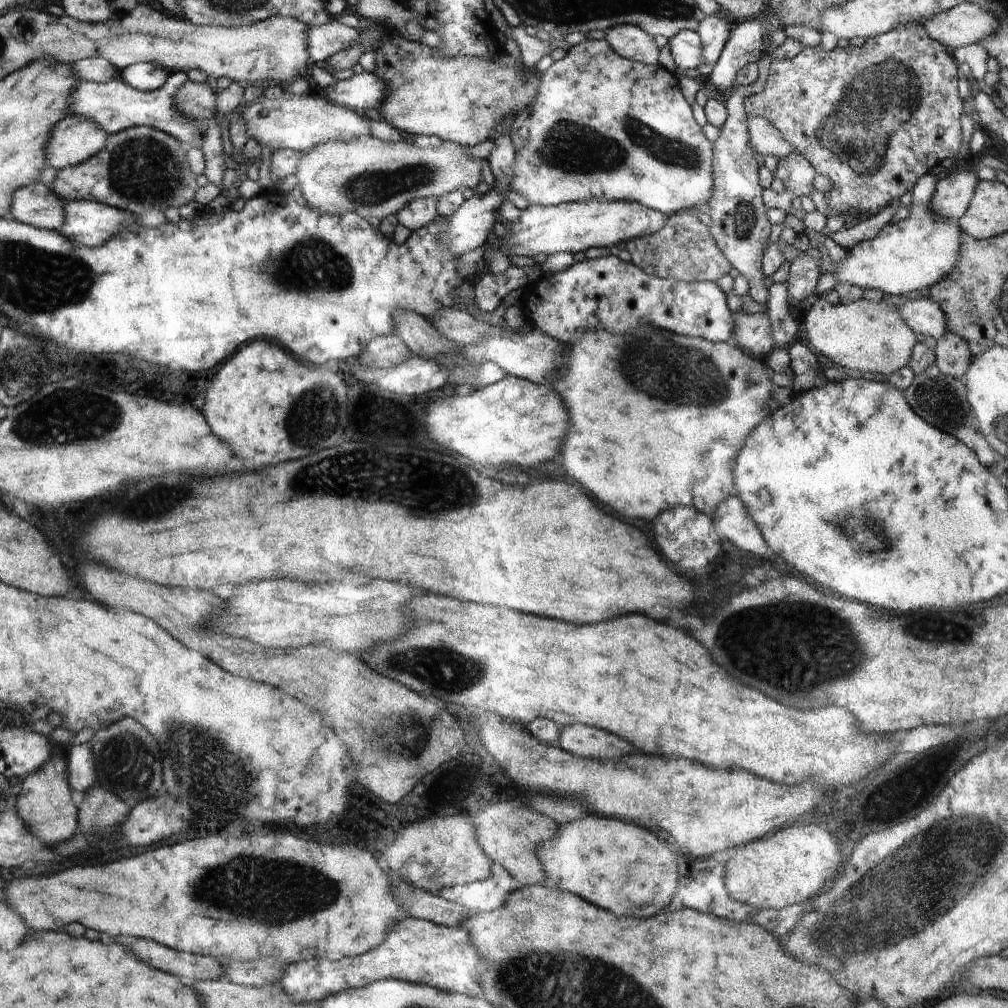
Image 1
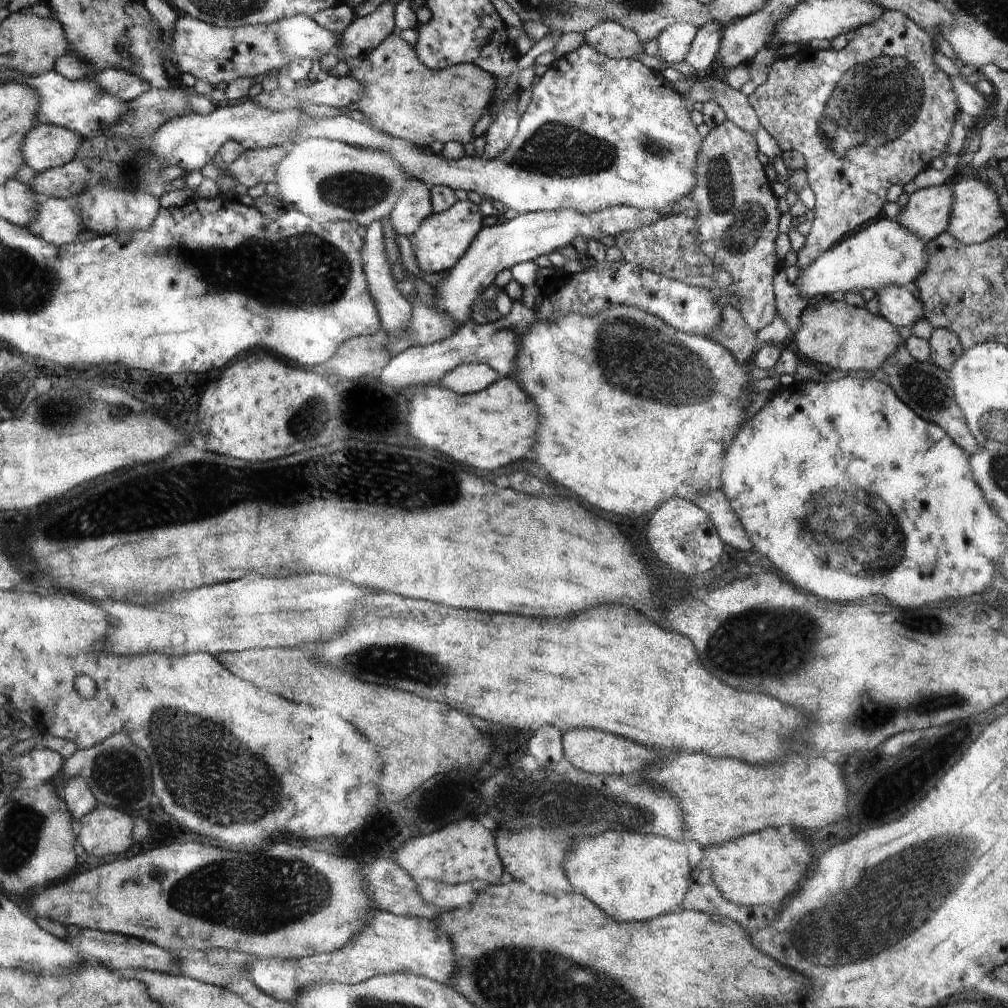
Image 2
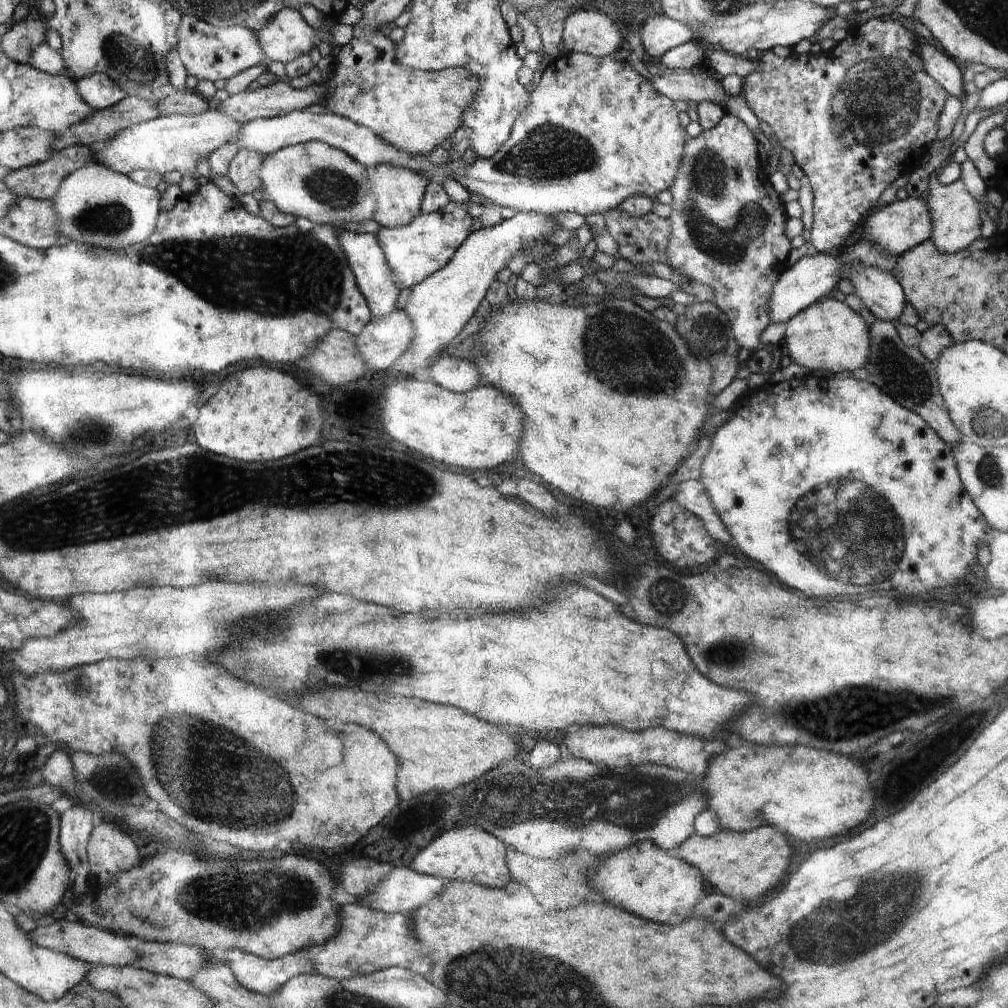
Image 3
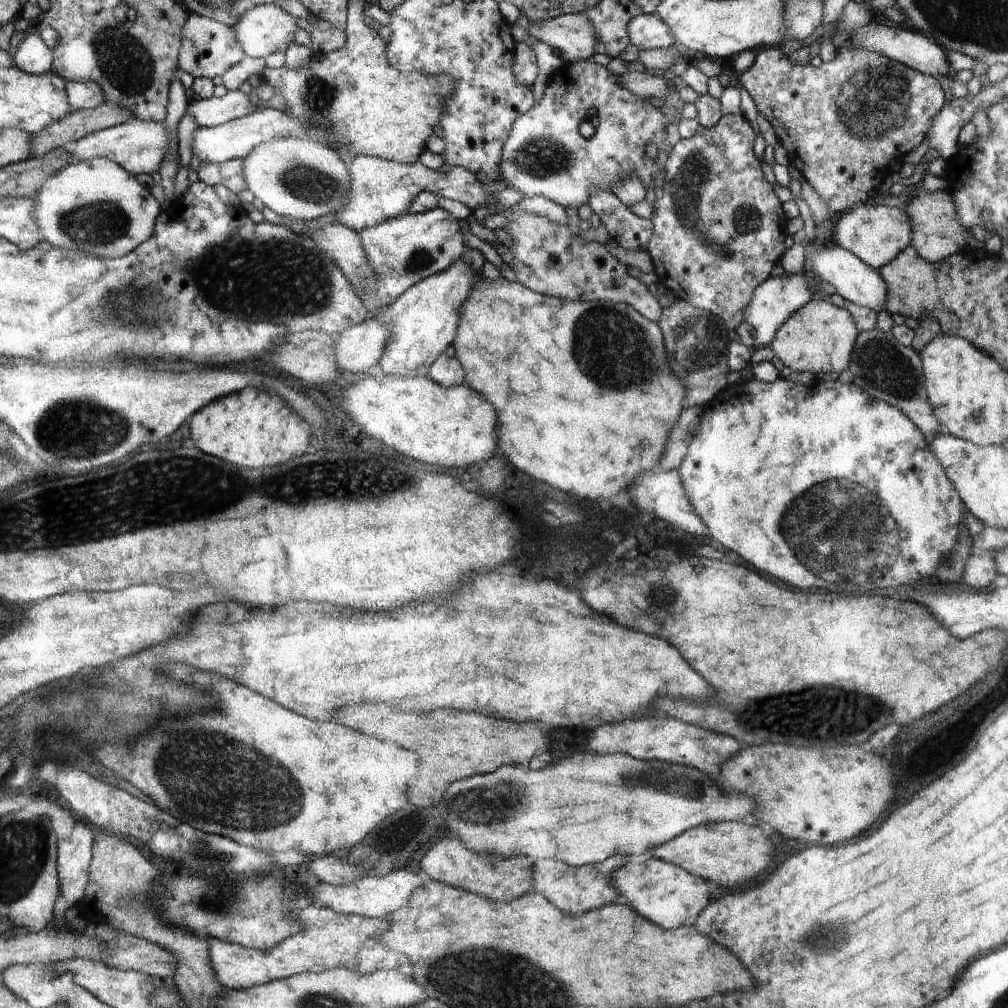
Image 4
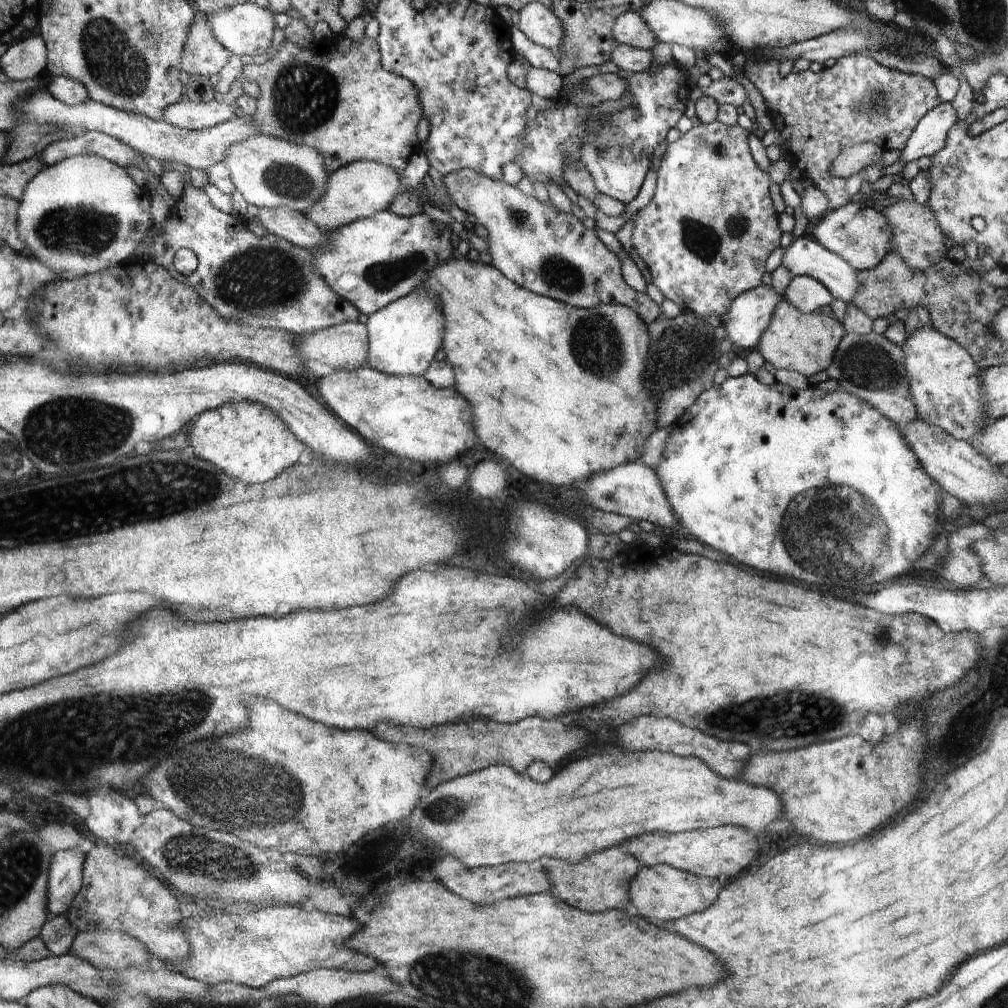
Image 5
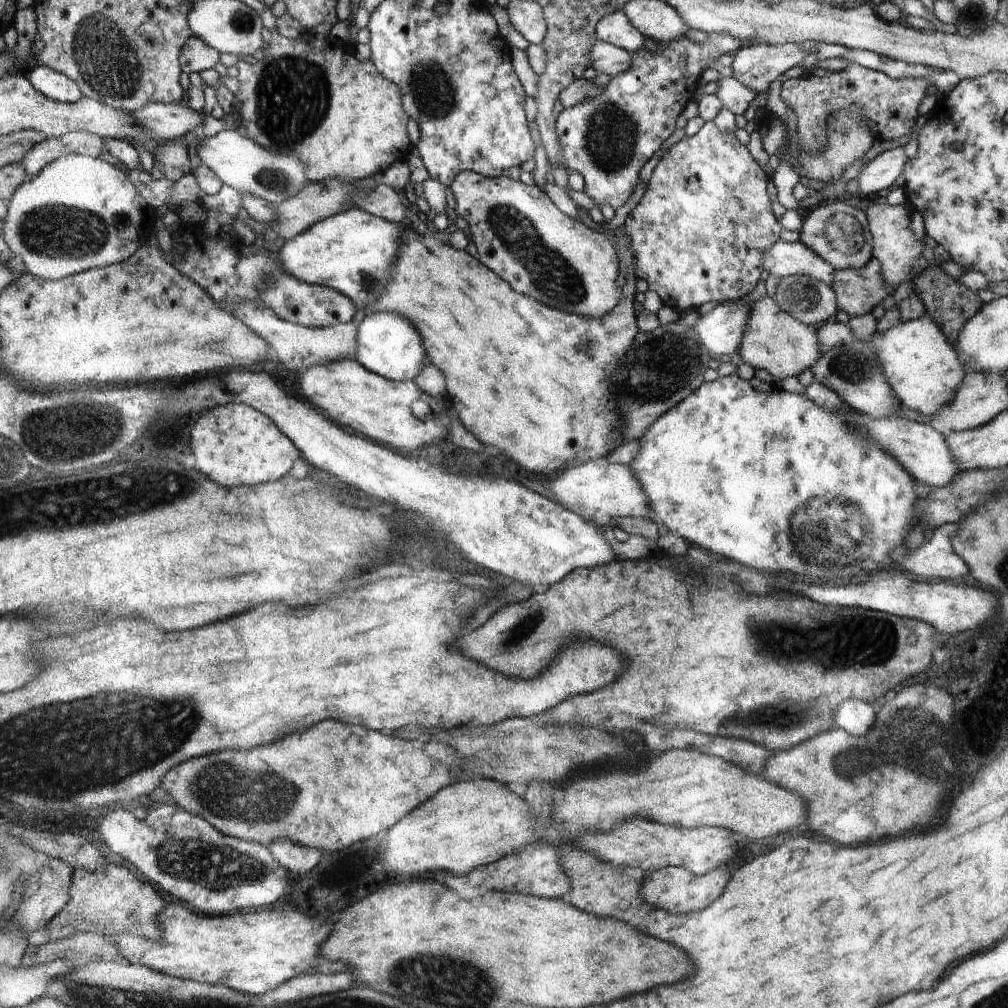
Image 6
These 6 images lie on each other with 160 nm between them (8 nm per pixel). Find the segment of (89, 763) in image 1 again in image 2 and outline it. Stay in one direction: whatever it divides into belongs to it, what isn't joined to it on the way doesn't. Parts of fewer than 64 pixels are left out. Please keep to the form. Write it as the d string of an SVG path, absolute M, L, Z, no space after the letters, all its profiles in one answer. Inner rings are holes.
M82 777L71 778L66 784L62 784L62 793L76 824L79 824L79 820L86 813L98 806L96 798Z

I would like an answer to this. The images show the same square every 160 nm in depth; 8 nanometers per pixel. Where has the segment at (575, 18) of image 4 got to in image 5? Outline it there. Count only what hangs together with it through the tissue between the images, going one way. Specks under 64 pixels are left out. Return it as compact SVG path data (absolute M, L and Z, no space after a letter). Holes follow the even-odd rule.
M528 3L518 12L518 28L537 45L561 48L565 41L564 23L543 3Z

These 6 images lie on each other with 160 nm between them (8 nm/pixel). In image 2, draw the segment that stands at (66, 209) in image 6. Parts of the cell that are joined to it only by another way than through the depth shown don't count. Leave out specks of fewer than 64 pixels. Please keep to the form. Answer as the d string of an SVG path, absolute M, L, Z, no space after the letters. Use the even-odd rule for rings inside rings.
M108 182L90 187L77 199L86 230L97 232L99 235L142 232L153 224L158 210L161 210L154 195L138 190L136 192L123 191L118 186L114 186L114 183Z

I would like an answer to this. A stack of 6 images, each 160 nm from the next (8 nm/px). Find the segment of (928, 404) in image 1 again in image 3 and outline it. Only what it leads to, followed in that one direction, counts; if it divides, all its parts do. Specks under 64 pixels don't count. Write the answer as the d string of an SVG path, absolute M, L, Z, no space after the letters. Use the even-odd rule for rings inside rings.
M879 319L869 326L870 354L864 366L868 371L867 382L874 384L878 390L890 396L902 408L922 418L944 443L950 446L958 444L962 436L950 422L946 404L942 402L942 394L938 390L938 376L934 374L933 364L920 353L918 347L910 347L902 343L895 326L895 322Z

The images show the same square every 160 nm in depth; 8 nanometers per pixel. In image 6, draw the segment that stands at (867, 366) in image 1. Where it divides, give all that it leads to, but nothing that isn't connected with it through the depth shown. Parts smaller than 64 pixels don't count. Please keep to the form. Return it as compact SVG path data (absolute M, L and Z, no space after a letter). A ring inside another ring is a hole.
M766 295L756 300L750 305L750 310L748 329L745 330L745 338L739 351L744 362L755 370L768 370L775 380L787 376L797 377L806 368L811 370L818 357L823 355L819 341L819 326L807 325L791 314L782 312L772 297Z

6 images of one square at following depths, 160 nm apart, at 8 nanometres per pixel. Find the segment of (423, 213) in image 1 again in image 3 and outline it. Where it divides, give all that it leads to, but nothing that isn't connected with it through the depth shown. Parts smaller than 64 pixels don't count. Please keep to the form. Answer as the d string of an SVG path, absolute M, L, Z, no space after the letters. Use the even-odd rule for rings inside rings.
M382 164L366 167L370 182L370 198L374 200L377 209L371 217L382 227L400 227L410 225L422 213L421 203L424 201L425 190L430 184L426 174L410 170L402 166Z

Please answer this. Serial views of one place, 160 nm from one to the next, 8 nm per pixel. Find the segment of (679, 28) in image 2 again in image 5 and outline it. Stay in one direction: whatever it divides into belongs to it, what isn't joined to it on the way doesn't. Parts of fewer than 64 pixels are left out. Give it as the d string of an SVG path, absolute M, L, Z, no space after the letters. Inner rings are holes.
M638 11L621 14L613 26L613 37L620 45L652 50L658 43L657 35Z

